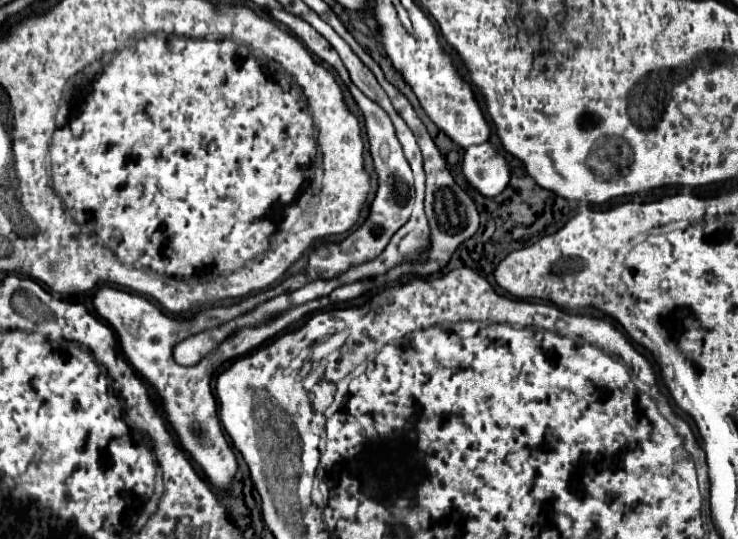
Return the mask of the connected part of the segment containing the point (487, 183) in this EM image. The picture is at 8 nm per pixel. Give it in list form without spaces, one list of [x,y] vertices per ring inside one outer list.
[[[491,143],[469,147],[463,155],[461,173],[483,197],[499,195],[509,183],[509,163],[493,149]]]

